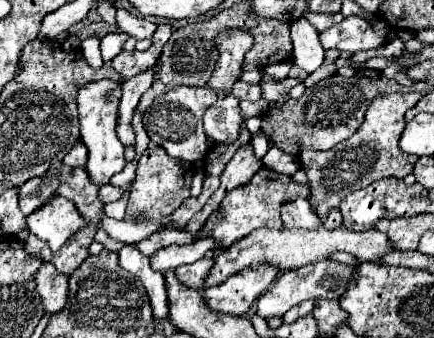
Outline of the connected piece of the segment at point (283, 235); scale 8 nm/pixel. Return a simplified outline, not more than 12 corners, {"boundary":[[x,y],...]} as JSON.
{"boundary":[[377,229],[251,231],[215,255],[205,287],[247,267],[297,269],[335,251],[379,261]]}

